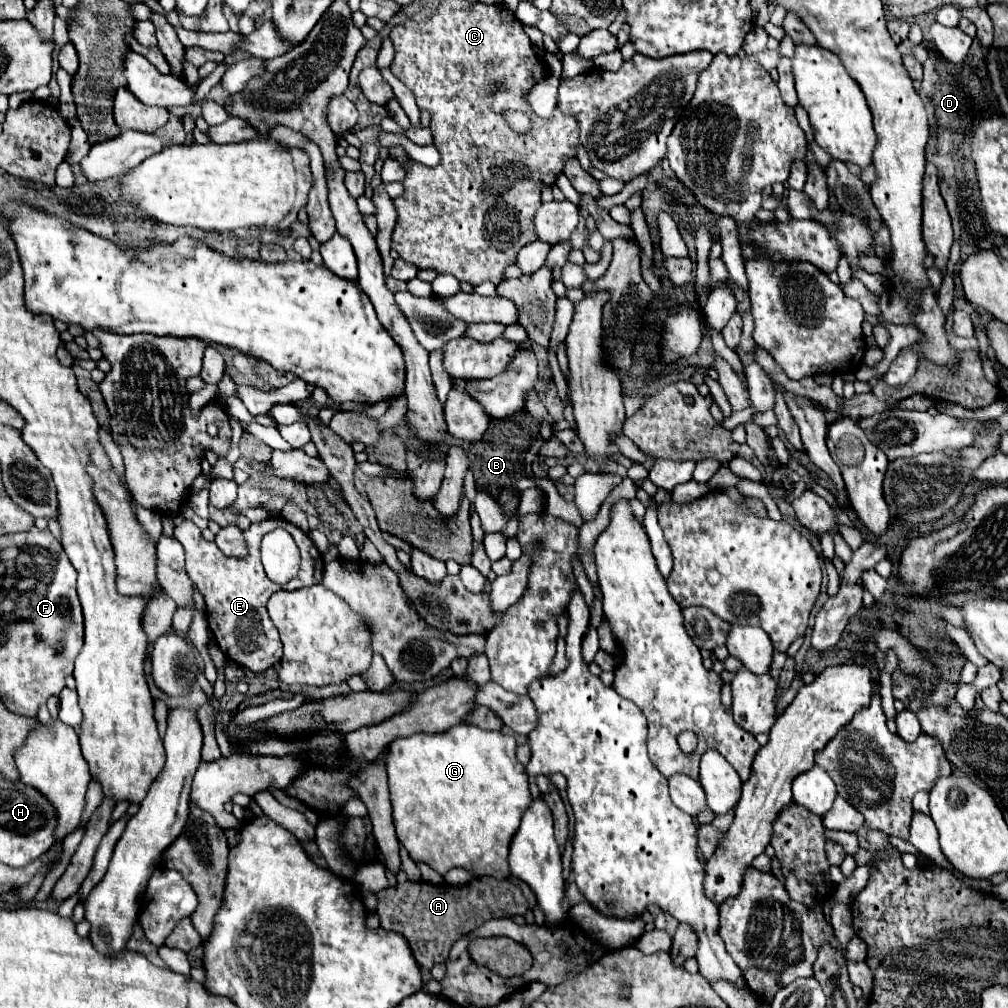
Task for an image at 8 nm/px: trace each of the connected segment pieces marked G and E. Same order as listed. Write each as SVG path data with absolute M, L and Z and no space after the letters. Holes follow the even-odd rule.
M466 723L434 735L414 733L390 743L386 769L396 835L414 863L426 863L440 875L460 867L476 877L488 875L498 881L510 877L510 841L518 831L522 813L532 803L528 775L524 765L516 759L516 739L512 735L484 731Z
M184 519L182 525L174 527L174 537L184 545L186 549L186 573L190 575L190 579L194 581L194 585L198 587L200 595L204 597L204 605L206 605L206 613L208 613L208 625L212 629L212 635L218 641L218 647L222 649L222 653L232 659L234 663L254 671L254 673L262 673L268 667L274 667L280 657L282 657L282 643L278 637L278 631L274 629L274 623L268 617L266 611L266 601L272 593L276 593L278 589L302 589L314 583L322 581L322 555L318 553L318 549L314 547L314 543L310 541L308 535L304 535L294 523L286 521L286 519L268 519L264 523L258 525L250 525L250 529L244 531L246 535L246 543L248 543L248 557L246 559L236 559L236 557L226 557L216 543L210 543L206 539L202 539L200 529ZM276 527L286 529L294 541L298 543L300 555L302 555L302 565L300 571L296 575L296 579L288 581L286 585L276 585L272 583L260 563L260 541L264 537L264 533L274 531Z

